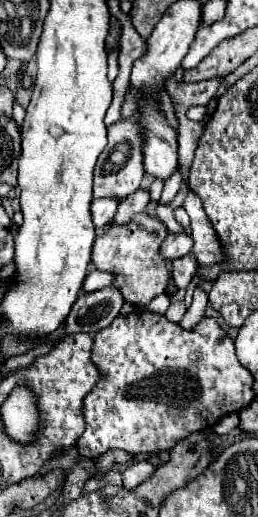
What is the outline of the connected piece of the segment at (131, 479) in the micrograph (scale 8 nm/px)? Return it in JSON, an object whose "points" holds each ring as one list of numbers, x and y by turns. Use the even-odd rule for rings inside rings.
{"points":[[142,460,142,462,134,462,134,464,130,464,130,466,122,472,124,488,126,488,126,490,136,488,136,486,142,484,144,480,148,480,148,478,152,476,154,470,156,470,156,466,150,464,148,460]]}

